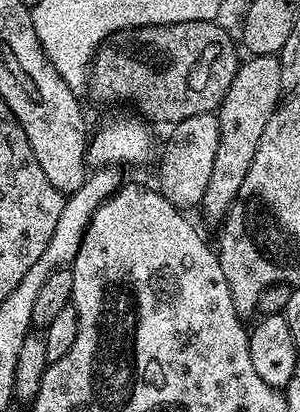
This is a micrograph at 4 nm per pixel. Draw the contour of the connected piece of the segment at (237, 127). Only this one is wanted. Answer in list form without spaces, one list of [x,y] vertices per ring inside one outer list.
[[[255,55],[246,60],[246,63],[244,60],[238,66],[235,81],[231,81],[231,89],[227,89],[225,99],[216,112],[219,149],[215,153],[211,181],[207,181],[203,207],[218,217],[228,212],[233,198],[239,193],[239,185],[243,185],[243,177],[247,177],[247,169],[255,157],[259,137],[263,137],[267,121],[271,121],[273,112],[277,110],[283,99],[278,56]]]

